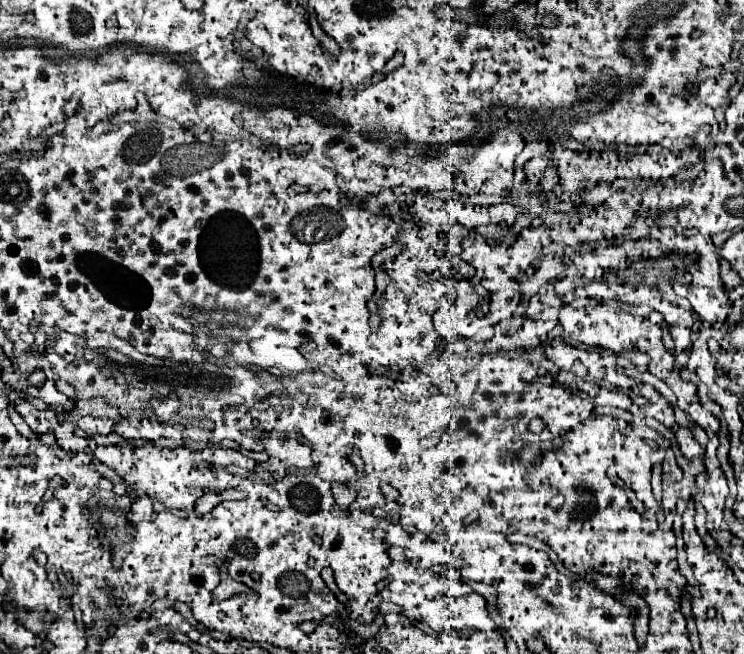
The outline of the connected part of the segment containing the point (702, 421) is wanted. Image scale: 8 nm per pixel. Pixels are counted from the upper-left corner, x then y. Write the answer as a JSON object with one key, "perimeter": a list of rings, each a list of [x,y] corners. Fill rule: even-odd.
{"perimeter":[[[698,402],[692,403],[688,413],[693,421],[705,429],[709,439],[718,439],[721,423],[717,417]]]}

